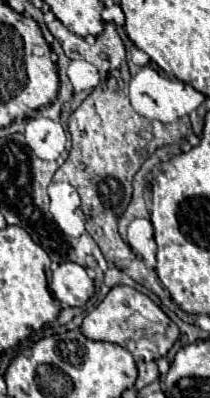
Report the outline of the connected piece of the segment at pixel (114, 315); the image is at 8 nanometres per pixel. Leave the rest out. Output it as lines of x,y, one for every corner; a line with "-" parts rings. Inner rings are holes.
126,285
112,287
104,301
84,317
82,333
92,341
110,341
128,349
136,361
158,361
168,353
180,335
178,327
150,297

